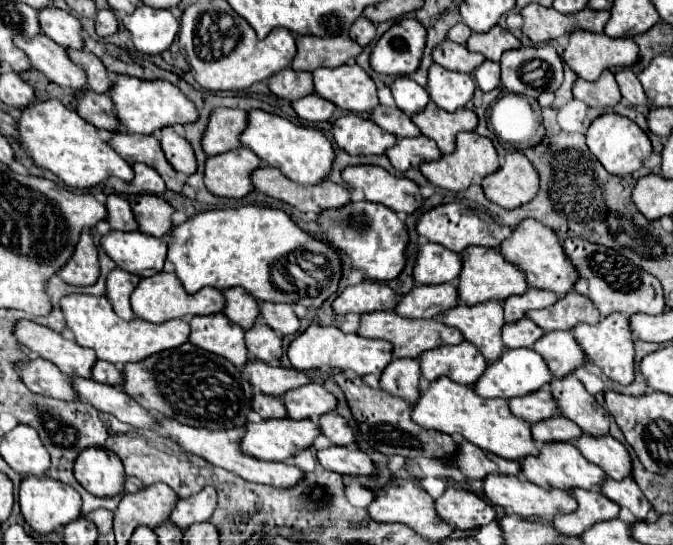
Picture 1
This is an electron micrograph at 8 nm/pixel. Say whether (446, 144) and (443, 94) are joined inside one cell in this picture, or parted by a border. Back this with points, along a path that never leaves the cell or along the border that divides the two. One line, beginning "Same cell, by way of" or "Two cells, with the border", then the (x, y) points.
Two cells, with the border (431, 100), (440, 109), (450, 113), (465, 107)

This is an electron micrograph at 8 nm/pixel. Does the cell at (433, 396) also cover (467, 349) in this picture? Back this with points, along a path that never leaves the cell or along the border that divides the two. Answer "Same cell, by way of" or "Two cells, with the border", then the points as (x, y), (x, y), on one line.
Two cells, with the border (426, 383), (440, 380), (442, 377), (449, 377), (450, 379), (452, 379), (452, 381), (457, 381), (462, 385), (473, 386)

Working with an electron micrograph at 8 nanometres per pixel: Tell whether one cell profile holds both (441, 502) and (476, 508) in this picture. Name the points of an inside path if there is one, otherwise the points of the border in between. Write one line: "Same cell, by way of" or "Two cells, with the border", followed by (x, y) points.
Same cell, by way of (458, 499)

